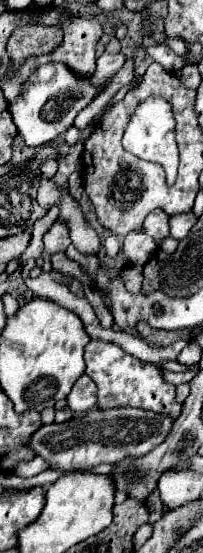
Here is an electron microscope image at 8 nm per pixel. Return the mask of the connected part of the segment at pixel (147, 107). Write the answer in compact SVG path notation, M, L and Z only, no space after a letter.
M165 98L143 100L135 108L135 112L123 132L123 146L127 148L127 152L131 152L143 160L161 164L167 178L177 178L179 152L177 152L177 142L175 142L175 118L171 112L171 104Z

